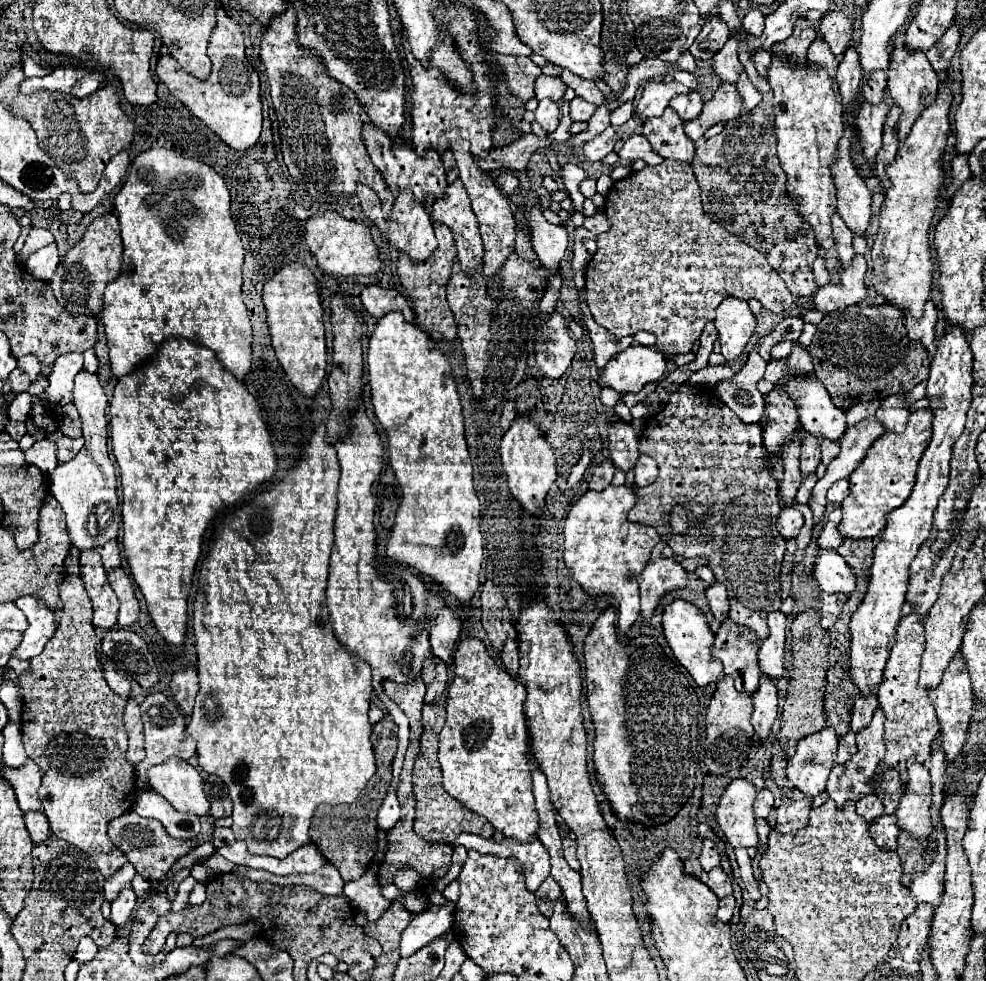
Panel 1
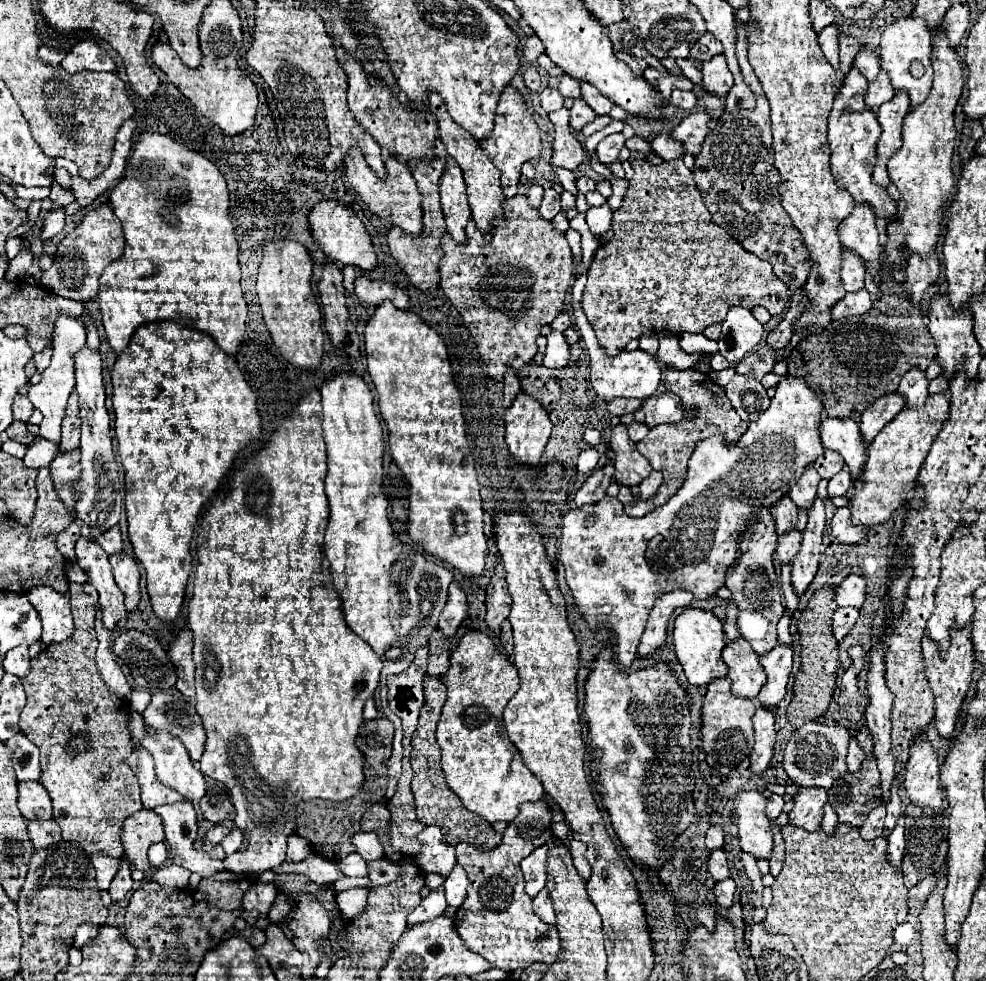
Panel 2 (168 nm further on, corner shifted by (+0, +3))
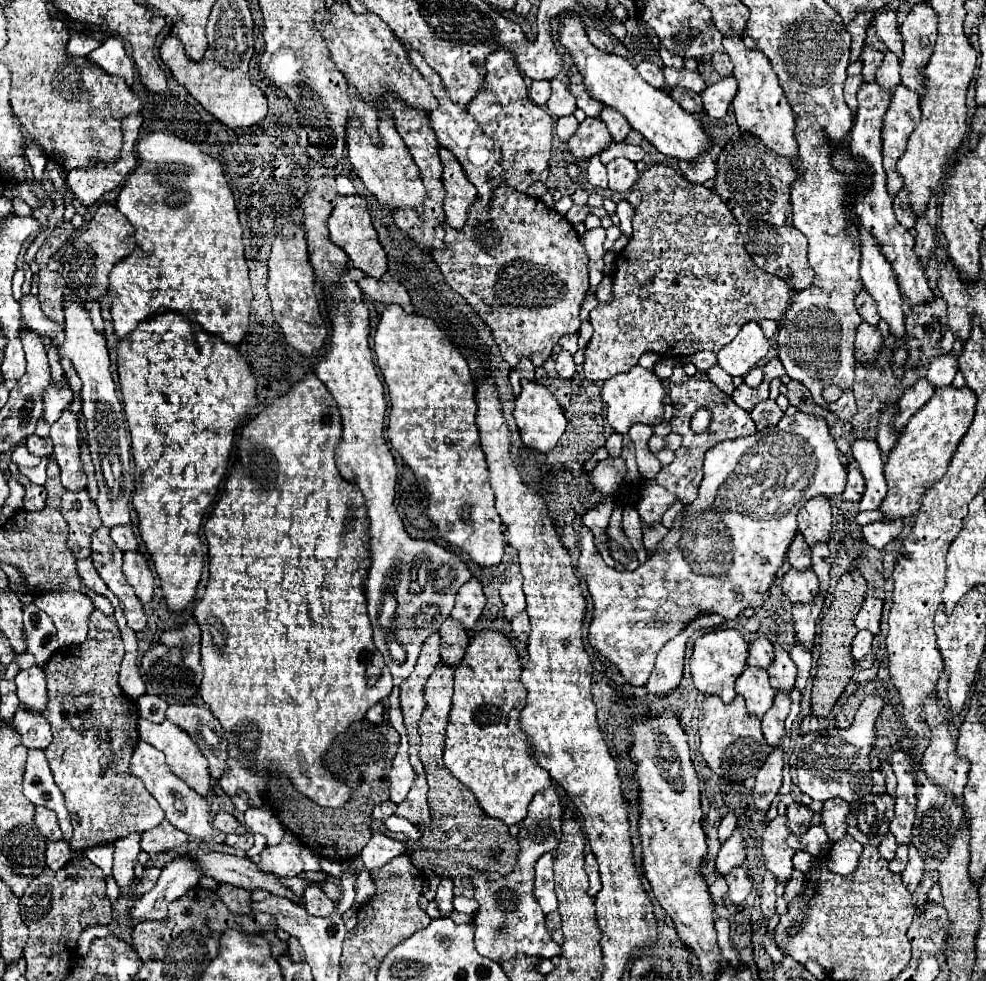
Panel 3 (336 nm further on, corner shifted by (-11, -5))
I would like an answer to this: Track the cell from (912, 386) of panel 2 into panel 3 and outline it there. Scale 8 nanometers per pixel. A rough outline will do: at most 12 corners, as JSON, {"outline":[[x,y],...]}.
{"outline":[[953,355],[931,359],[927,381],[935,389],[951,385],[957,373]]}

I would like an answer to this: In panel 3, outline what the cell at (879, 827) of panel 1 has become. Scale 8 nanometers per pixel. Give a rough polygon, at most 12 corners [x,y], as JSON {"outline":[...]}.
{"outline":[[909,845],[909,861],[901,875],[907,889],[915,891],[923,875],[923,859]]}

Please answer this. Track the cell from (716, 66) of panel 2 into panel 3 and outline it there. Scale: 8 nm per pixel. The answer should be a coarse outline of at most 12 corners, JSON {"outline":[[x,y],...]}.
{"outline":[[721,77],[701,93],[711,117],[725,117],[737,95],[737,79]]}

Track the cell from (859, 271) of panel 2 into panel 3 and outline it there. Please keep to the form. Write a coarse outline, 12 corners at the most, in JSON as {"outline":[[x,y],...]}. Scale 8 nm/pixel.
{"outline":[[859,291],[855,307],[863,321],[877,325],[881,317],[869,291]]}

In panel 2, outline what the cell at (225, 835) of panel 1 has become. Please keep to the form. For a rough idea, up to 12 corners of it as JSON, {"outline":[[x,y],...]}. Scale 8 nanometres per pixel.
{"outline":[[216,825],[206,833],[206,839],[216,845],[226,835],[228,827]]}

